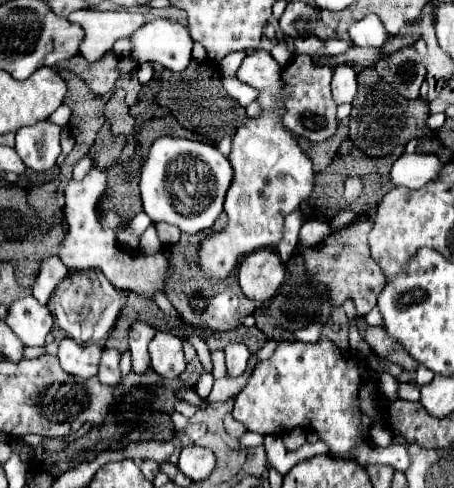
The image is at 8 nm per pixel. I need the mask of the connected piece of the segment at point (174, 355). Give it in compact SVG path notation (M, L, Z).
M158 331L150 341L152 369L168 379L180 377L186 369L186 359L182 351L182 341L170 331Z

